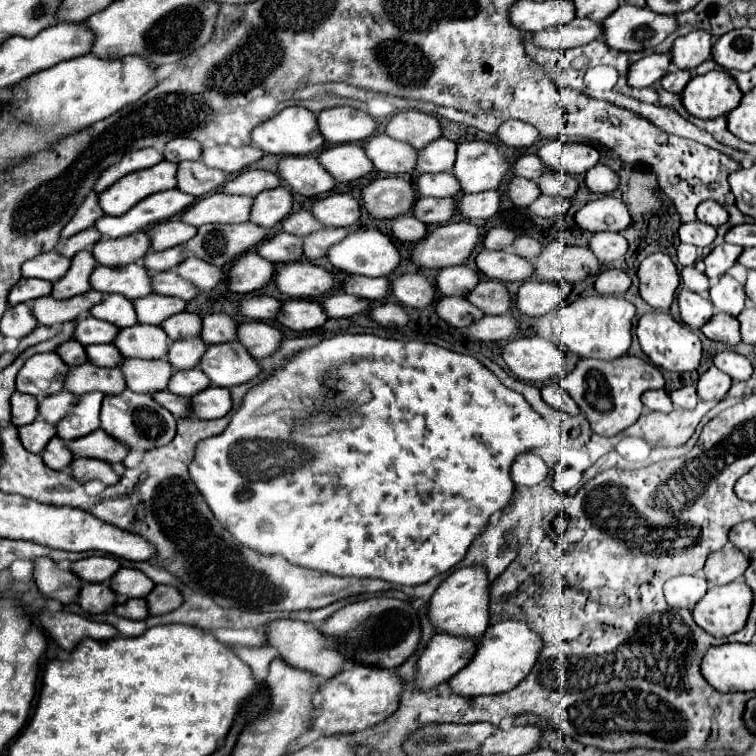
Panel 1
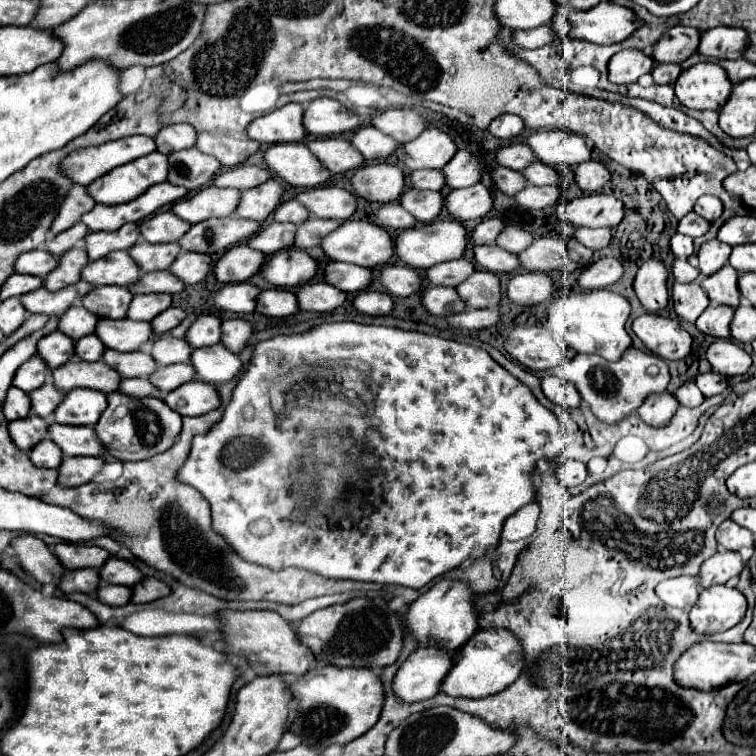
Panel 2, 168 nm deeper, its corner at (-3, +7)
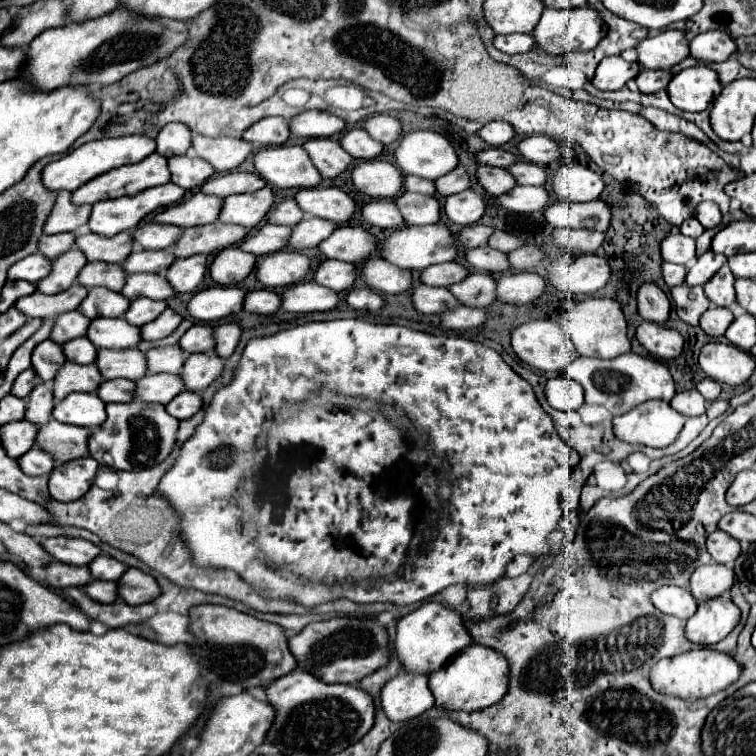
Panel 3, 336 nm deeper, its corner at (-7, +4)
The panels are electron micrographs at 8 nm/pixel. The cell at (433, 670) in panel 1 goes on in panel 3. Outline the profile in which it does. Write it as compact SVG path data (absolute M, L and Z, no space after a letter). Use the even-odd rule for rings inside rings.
M400 672L380 694L386 716L394 722L404 722L420 716L434 706L434 696L428 688L428 676L416 672Z

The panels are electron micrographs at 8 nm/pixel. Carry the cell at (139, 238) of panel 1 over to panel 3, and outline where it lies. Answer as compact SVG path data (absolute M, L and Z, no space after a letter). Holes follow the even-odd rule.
M120 232L112 238L104 238L98 234L86 234L76 238L76 246L86 254L88 262L118 262L122 264L132 252L132 232Z

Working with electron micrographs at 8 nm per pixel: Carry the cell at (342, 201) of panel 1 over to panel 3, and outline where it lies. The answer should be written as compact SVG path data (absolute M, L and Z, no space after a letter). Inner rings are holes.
M304 188L304 190L298 190L298 194L294 198L296 198L298 206L304 212L308 212L308 214L312 214L316 218L332 220L334 224L348 222L352 218L352 214L354 214L354 208L356 208L354 200L346 192L342 192L340 188Z

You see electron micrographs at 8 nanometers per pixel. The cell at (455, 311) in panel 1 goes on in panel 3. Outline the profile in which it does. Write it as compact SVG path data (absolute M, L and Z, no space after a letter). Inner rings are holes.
M420 284L418 288L414 288L412 304L422 314L440 314L440 312L460 306L448 288L434 288L426 284Z

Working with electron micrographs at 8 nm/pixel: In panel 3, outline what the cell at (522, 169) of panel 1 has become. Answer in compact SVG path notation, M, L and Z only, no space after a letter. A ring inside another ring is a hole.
M490 148L490 150L482 150L478 152L478 162L480 164L488 164L488 166L498 166L498 168L508 168L510 164L518 162L518 156L512 152L506 152L502 148Z

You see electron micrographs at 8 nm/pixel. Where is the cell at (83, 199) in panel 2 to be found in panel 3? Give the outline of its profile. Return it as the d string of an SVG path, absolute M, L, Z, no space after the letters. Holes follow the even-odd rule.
M58 192L56 204L46 220L44 232L46 234L60 234L60 232L74 232L90 218L90 204L76 206L72 204L72 192Z

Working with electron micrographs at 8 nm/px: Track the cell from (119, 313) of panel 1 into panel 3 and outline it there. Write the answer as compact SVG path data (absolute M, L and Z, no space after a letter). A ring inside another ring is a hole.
M92 288L88 298L80 304L80 312L82 314L86 312L84 316L88 316L90 320L98 316L122 318L128 308L130 308L130 300L126 300L126 296L112 292L108 288Z

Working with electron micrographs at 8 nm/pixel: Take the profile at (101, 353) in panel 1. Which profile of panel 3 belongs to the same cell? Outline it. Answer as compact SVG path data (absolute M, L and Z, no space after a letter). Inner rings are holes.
M86 336L74 338L74 340L66 342L62 348L64 348L66 358L70 362L76 362L76 364L92 364L96 360L96 354L98 354L96 346Z

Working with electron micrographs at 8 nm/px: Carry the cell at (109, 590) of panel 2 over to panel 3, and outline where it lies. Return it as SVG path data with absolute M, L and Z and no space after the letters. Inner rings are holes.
M92 580L90 584L84 586L84 592L94 598L96 602L104 602L100 598L118 598L118 584L116 582L102 582L102 580Z

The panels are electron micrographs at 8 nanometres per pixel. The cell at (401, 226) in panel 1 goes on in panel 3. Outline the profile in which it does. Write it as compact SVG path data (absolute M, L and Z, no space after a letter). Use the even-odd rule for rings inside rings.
M374 200L362 208L362 216L368 224L378 228L400 228L404 224L394 200Z

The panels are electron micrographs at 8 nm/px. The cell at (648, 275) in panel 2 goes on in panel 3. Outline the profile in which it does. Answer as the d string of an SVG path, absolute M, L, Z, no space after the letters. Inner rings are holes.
M644 282L638 292L638 312L648 322L664 324L670 314L670 300L656 282Z

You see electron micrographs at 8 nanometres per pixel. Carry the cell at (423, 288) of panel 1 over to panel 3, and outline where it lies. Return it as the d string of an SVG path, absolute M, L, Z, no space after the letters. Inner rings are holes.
M378 256L366 260L362 274L364 274L366 284L380 294L382 292L384 294L402 294L402 292L410 290L410 286L412 286L410 272L406 272L402 268L394 268L394 264L386 262Z

